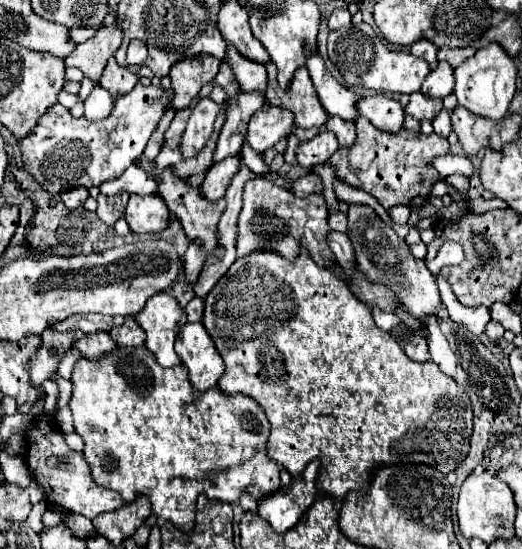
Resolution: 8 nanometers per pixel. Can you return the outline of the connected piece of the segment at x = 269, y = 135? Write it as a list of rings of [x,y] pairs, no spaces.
[[[264,103],[248,123],[246,143],[254,147],[254,151],[264,153],[266,149],[274,147],[282,137],[292,133],[292,129],[294,115],[290,115],[290,111]]]

